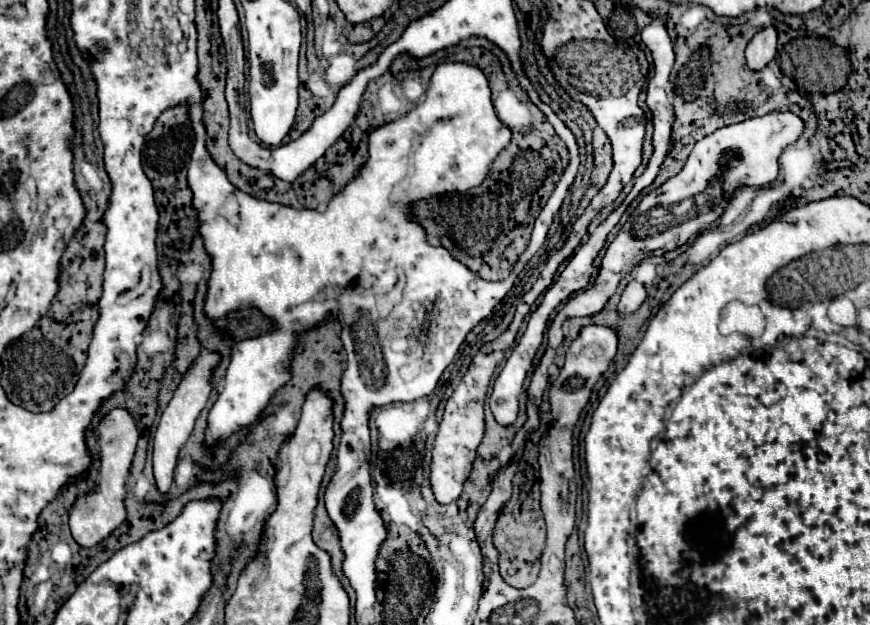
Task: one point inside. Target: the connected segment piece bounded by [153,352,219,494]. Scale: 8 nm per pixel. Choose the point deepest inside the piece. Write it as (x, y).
(176, 423)

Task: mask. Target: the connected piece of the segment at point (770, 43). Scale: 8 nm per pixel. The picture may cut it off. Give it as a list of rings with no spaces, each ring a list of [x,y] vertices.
[[[765,28],[751,38],[745,50],[745,60],[747,60],[749,70],[757,72],[765,68],[775,58],[775,54],[777,54],[777,30]]]

